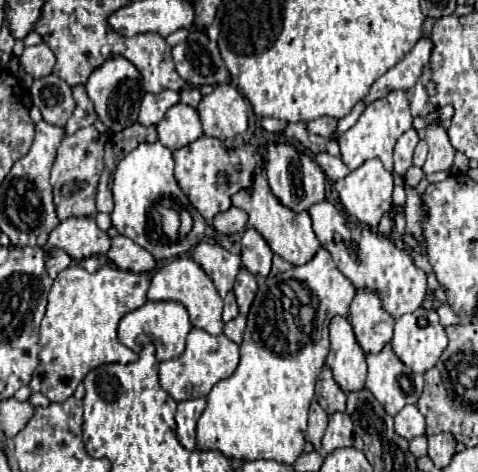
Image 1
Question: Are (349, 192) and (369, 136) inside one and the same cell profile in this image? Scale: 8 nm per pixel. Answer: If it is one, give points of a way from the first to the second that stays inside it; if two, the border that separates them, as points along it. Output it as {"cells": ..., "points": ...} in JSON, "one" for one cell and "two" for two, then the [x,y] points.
{"cells":"two","points":[[351,170],[358,169],[358,167],[361,167],[368,159],[376,158],[380,159],[382,165],[384,165],[384,167],[388,171],[392,172]]}

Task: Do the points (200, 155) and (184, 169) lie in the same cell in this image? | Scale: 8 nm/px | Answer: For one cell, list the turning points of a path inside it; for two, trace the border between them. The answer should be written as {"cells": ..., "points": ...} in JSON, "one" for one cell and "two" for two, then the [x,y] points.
{"cells":"one","points":[[188,159],[181,166]]}

